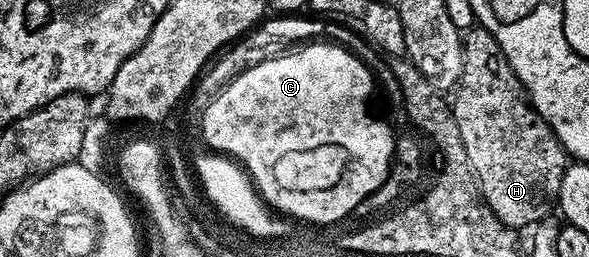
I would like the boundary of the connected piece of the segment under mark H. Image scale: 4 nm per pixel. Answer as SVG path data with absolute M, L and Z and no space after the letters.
M474 25L463 35L463 69L457 78L457 85L451 96L451 108L458 122L463 148L467 151L467 161L472 167L476 184L480 187L484 203L511 228L532 228L540 224L549 210L554 210L558 202L563 173L567 166L567 156L563 145L555 137L551 125L529 102L515 69L507 61L503 49L495 37L480 25Z

